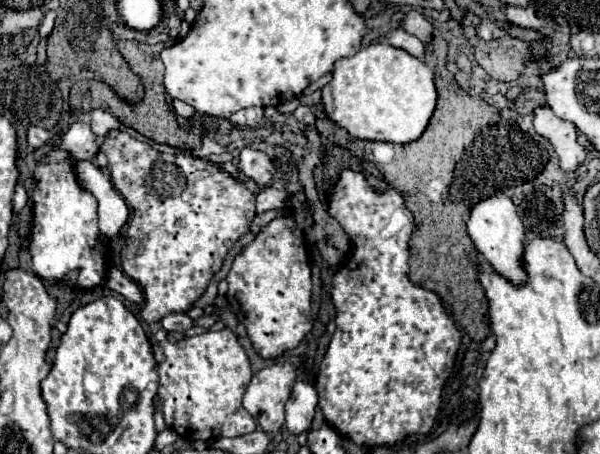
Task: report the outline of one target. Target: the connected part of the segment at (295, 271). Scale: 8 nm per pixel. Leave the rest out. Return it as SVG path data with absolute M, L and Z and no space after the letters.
M293 216L269 222L257 238L237 254L227 282L227 302L237 320L247 328L253 348L261 358L279 358L283 352L297 348L311 332L311 268L303 230Z

